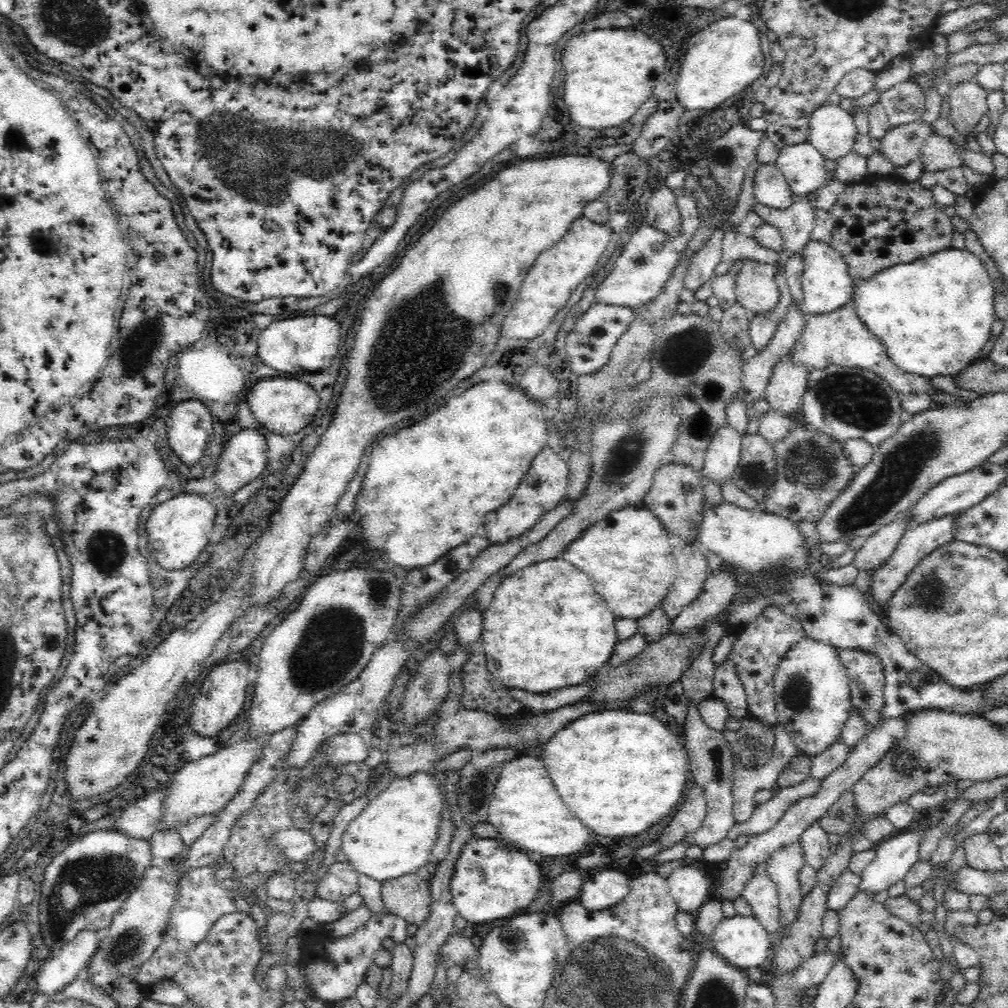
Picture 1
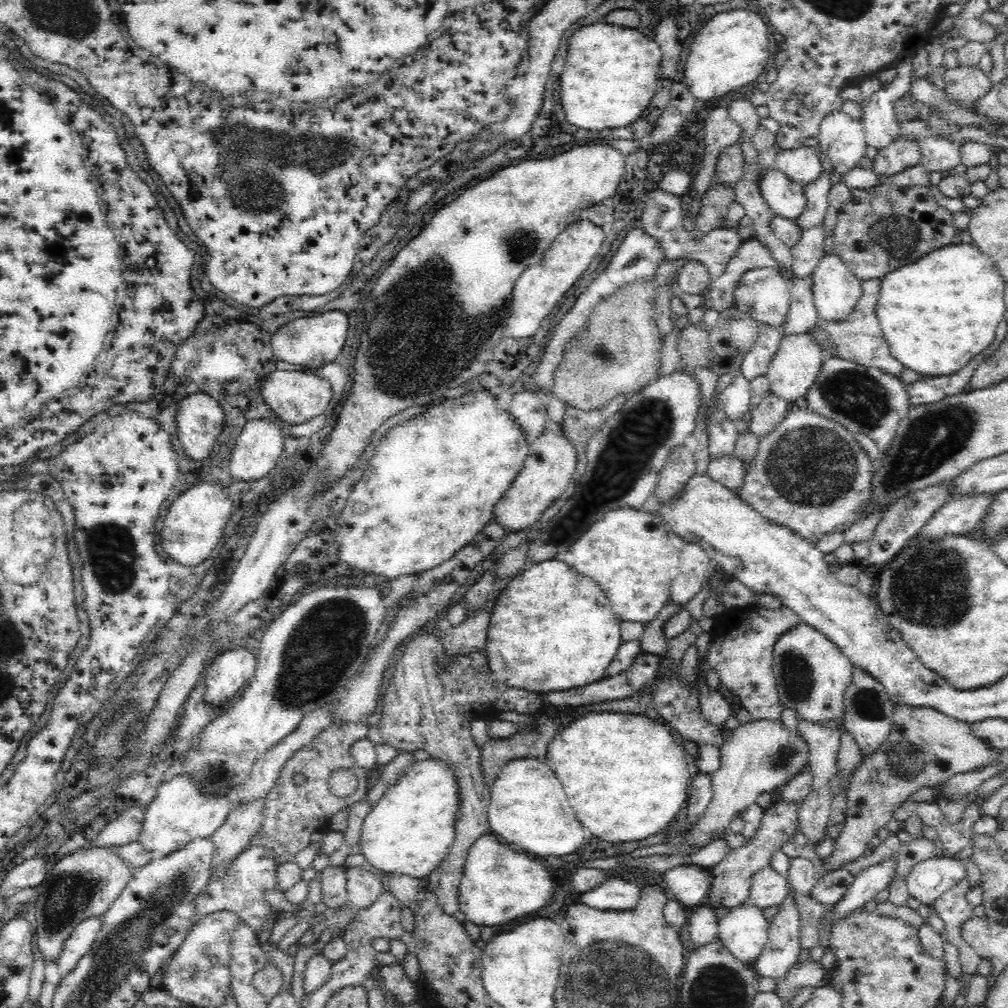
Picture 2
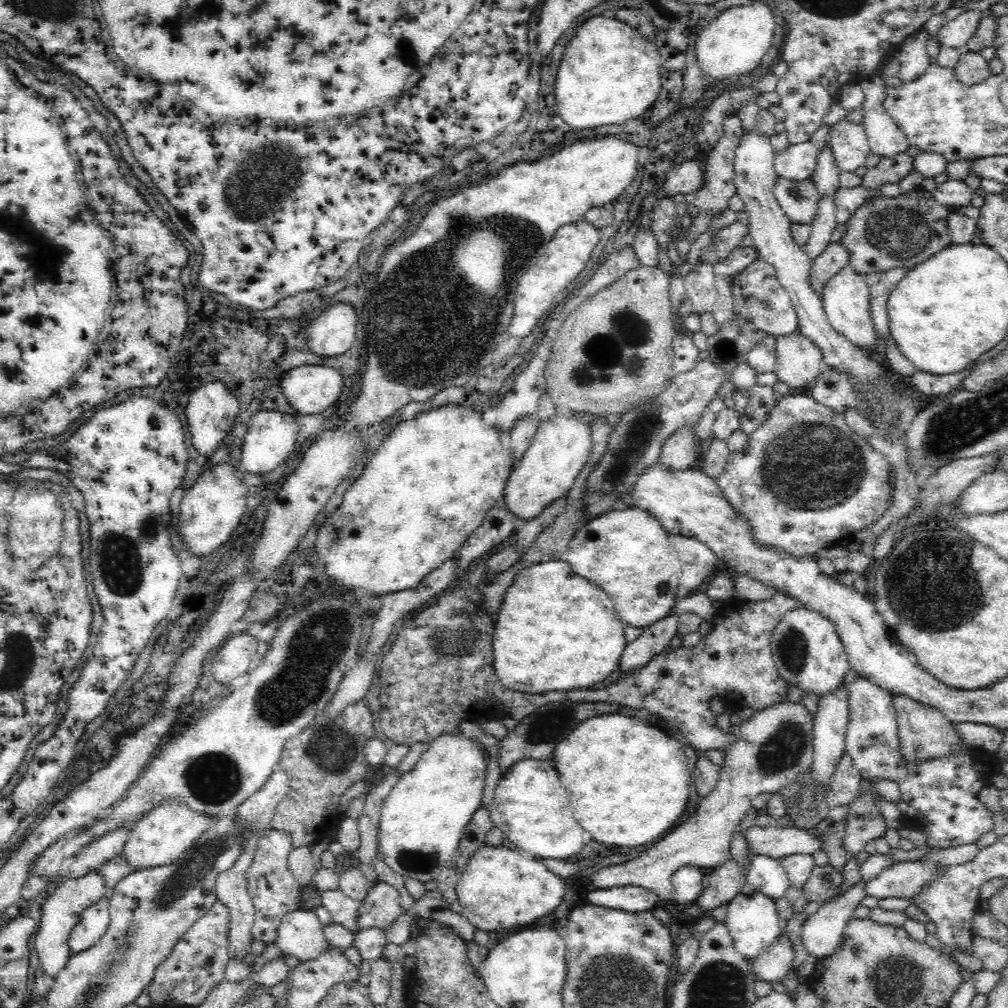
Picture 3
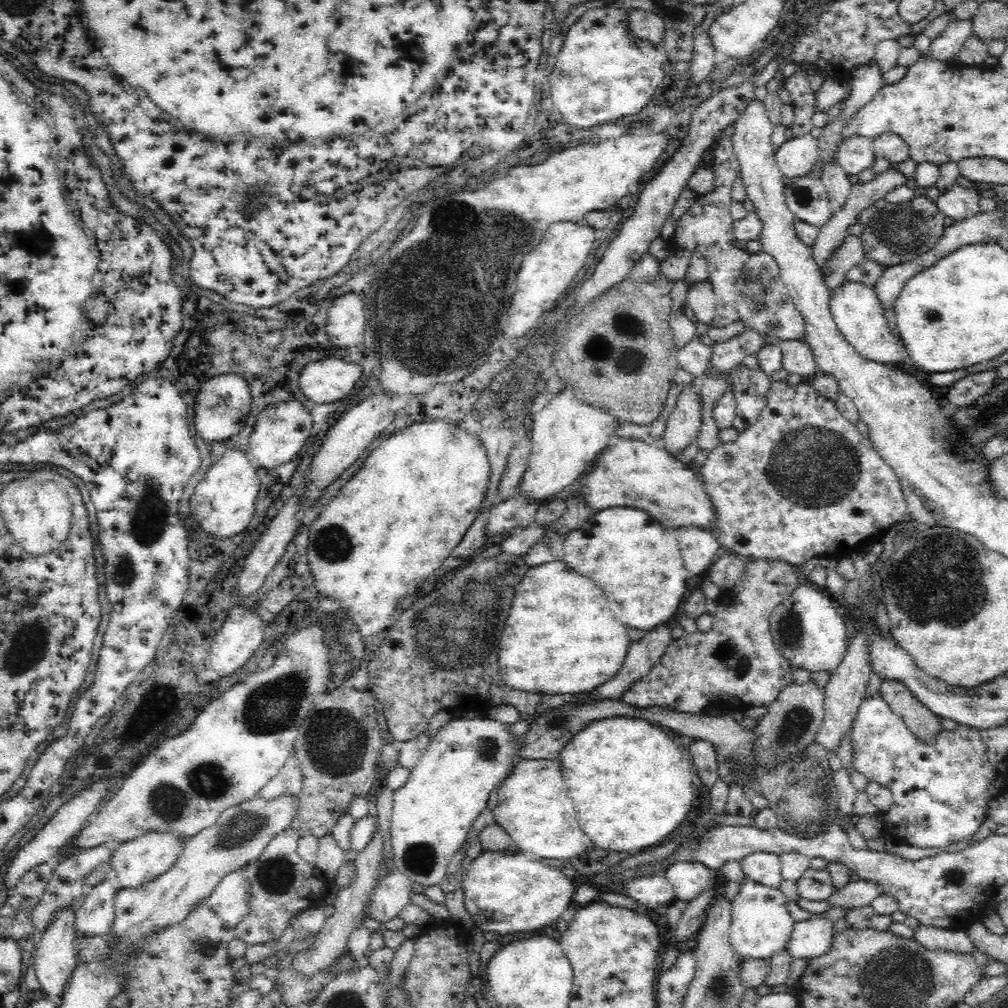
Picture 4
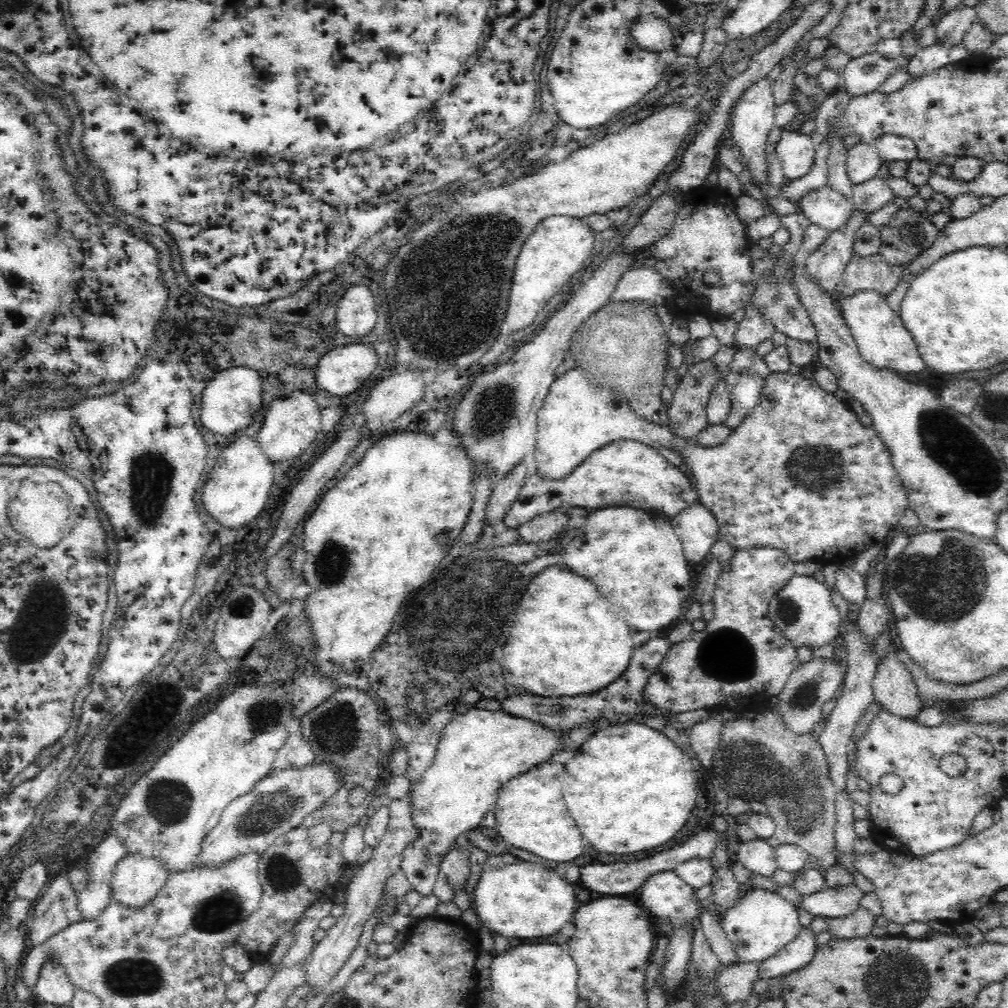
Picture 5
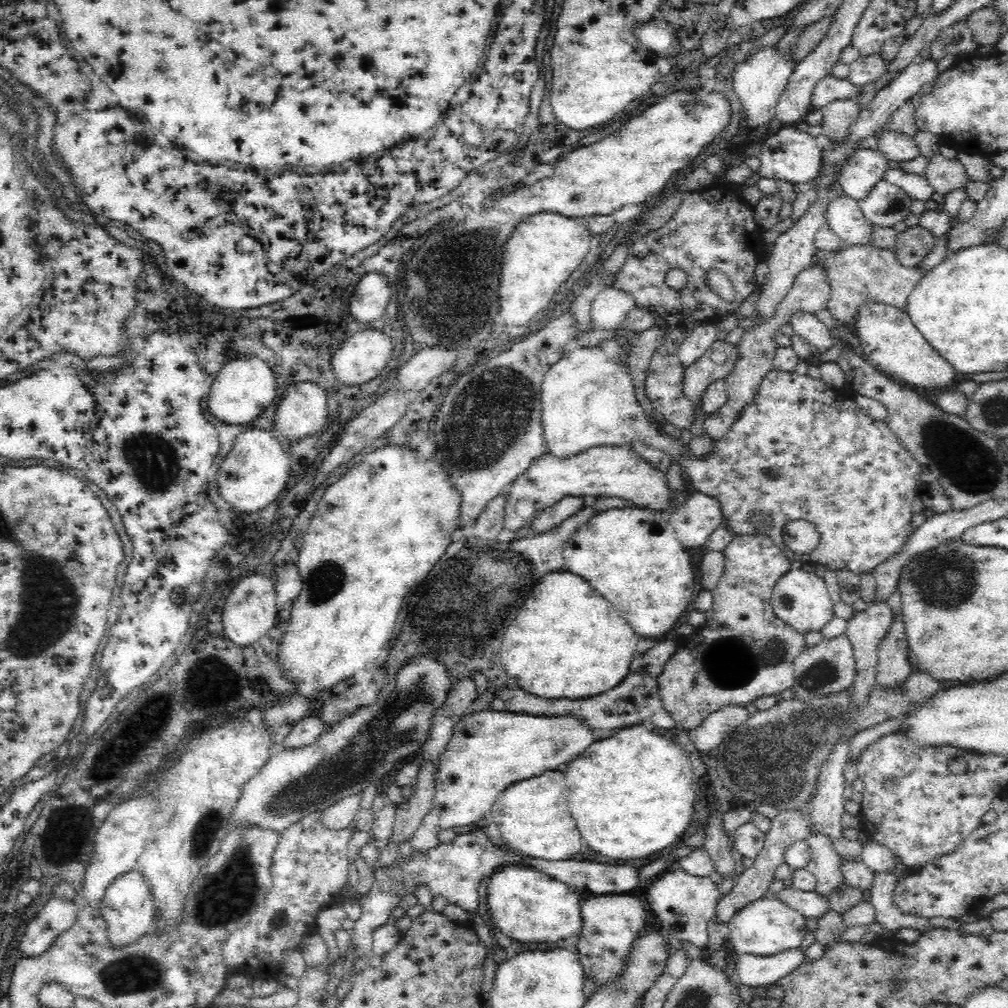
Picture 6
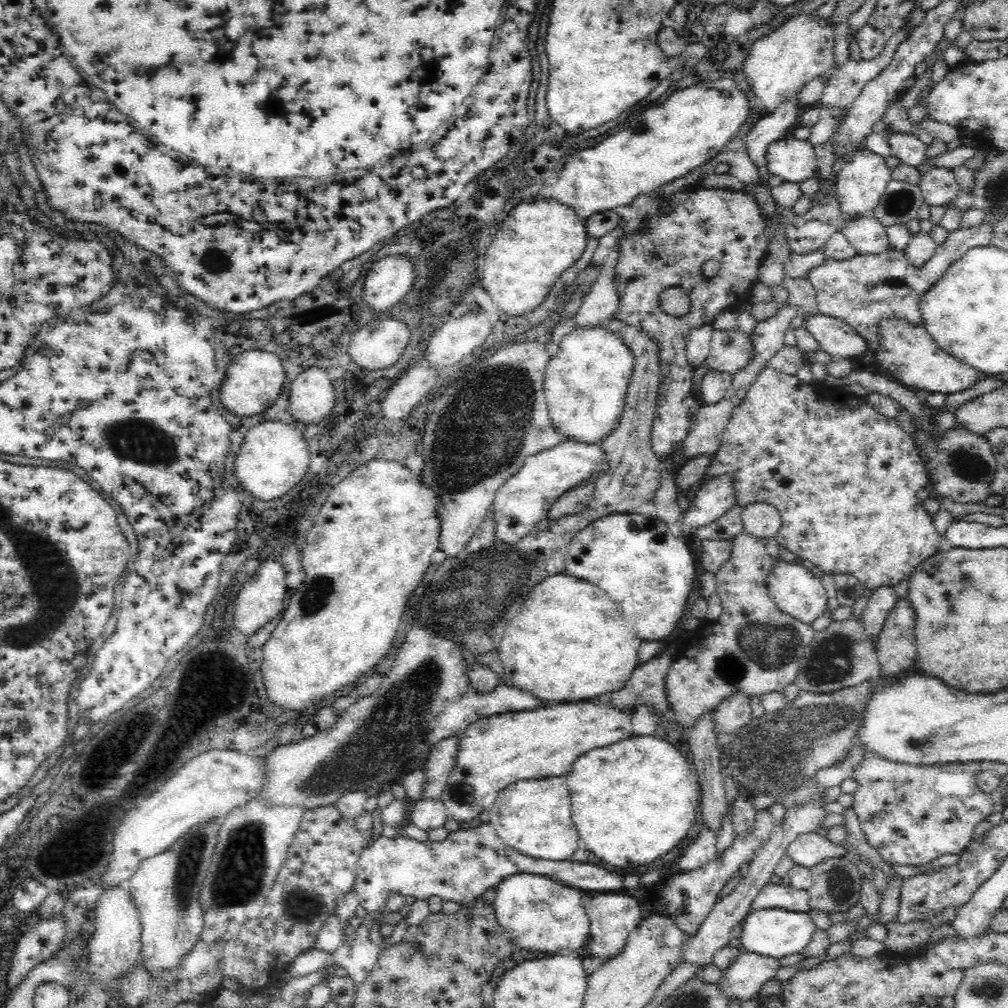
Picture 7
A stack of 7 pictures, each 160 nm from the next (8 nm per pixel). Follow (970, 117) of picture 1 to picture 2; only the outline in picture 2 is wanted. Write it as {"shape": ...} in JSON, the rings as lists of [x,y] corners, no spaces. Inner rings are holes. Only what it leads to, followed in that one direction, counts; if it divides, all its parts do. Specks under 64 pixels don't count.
{"shape":[[[957,65],[945,70],[945,91],[956,100],[972,104],[990,87],[990,76],[979,65]]]}

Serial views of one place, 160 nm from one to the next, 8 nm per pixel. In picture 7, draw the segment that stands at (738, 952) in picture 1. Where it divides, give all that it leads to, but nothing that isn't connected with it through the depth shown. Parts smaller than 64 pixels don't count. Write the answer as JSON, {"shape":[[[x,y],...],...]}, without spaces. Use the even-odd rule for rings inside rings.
{"shape":[[[769,909],[748,914],[742,924],[741,946],[748,953],[780,959],[790,954],[802,953],[817,932],[812,916],[806,912],[791,912],[782,909]]]}

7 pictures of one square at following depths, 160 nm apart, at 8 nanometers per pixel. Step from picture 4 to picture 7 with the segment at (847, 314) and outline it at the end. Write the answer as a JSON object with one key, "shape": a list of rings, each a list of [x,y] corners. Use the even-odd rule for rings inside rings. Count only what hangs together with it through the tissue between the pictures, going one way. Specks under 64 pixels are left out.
{"shape":[[[890,318],[880,322],[880,334],[882,334],[882,342],[871,345],[876,347],[874,353],[877,362],[910,388],[952,395],[972,389],[986,377],[970,364],[958,360],[941,349],[922,325],[909,326],[903,320]]]}

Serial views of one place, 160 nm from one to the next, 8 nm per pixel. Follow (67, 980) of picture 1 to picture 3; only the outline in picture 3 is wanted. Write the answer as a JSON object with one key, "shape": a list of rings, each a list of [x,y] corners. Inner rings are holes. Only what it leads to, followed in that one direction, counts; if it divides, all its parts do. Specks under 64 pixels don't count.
{"shape":[[[110,895],[84,908],[80,920],[69,935],[67,945],[72,954],[84,952],[95,946],[110,927]]]}

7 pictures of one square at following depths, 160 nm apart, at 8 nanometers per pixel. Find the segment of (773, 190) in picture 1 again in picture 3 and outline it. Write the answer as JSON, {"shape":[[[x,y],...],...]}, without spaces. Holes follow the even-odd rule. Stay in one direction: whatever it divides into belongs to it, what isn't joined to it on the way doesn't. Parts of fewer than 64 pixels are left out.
{"shape":[[[779,177],[774,192],[780,207],[793,223],[811,225],[814,222],[821,200],[814,179],[792,181]]]}

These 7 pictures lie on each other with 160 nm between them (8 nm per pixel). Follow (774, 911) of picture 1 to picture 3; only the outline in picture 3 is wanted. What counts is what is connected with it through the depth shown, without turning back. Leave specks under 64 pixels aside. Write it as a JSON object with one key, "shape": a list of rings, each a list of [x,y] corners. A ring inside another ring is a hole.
{"shape":[[[755,855],[749,862],[747,883],[773,900],[783,898],[790,887],[786,872],[776,857]]]}

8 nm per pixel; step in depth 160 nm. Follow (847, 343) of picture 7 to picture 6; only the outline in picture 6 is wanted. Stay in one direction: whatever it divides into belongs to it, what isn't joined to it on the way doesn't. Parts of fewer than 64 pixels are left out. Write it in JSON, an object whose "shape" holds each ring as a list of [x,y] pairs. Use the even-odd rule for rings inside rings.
{"shape":[[[798,312],[790,320],[793,330],[811,344],[817,352],[826,352],[836,346],[836,338],[828,330],[828,326],[808,312]]]}

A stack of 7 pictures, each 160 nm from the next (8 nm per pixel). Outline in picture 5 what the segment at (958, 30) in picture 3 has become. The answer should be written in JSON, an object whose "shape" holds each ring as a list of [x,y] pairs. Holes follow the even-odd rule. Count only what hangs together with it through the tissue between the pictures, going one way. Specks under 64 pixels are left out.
{"shape":[[[934,45],[920,48],[911,58],[905,73],[908,74],[909,82],[928,76],[934,69],[946,66],[946,64],[956,63],[969,56],[969,52],[964,46],[948,47],[944,45]]]}

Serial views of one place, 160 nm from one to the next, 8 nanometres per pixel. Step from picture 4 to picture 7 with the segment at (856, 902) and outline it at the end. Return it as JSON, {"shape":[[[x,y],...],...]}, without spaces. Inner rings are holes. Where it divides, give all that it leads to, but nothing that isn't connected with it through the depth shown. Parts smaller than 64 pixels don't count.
{"shape":[[[786,882],[776,885],[770,883],[764,885],[764,888],[756,894],[748,911],[752,913],[769,909],[782,909],[808,913],[810,911],[808,902],[810,899],[808,899],[807,891],[795,890]]]}

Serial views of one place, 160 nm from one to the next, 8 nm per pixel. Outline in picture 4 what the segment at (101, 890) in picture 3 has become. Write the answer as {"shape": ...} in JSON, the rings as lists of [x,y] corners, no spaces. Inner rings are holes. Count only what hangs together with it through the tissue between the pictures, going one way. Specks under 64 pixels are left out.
{"shape":[[[80,900],[71,910],[61,911],[52,924],[48,926],[47,932],[43,934],[42,939],[36,944],[33,951],[35,973],[38,977],[39,989],[44,996],[57,996],[62,998],[65,996],[64,990],[74,974],[76,968],[76,950],[74,949],[75,932],[75,910],[80,908],[82,900]]]}

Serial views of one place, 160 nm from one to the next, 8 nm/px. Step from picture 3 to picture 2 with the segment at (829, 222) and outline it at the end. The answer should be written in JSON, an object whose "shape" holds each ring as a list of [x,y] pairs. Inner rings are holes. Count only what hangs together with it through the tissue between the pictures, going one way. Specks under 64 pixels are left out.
{"shape":[[[820,223],[803,230],[800,242],[792,247],[794,261],[794,277],[812,273],[820,259],[826,253],[824,247],[824,224]]]}

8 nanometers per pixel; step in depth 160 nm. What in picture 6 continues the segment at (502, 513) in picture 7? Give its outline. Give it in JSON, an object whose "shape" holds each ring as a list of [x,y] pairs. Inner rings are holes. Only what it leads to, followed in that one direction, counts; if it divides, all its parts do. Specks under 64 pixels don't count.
{"shape":[[[598,446],[588,448],[580,454],[572,454],[566,458],[559,458],[555,454],[544,454],[540,458],[533,460],[533,463],[526,469],[526,472],[513,480],[507,488],[504,507],[504,531],[512,534],[518,532],[521,528],[529,527],[530,522],[535,520],[542,512],[553,504],[556,504],[565,496],[583,496],[587,499],[596,498],[596,496],[616,496],[618,498],[632,500],[638,508],[658,510],[664,512],[668,506],[670,498],[675,493],[668,487],[668,479],[663,474],[656,472],[644,461],[640,461],[634,453],[628,451],[628,446]]]}

